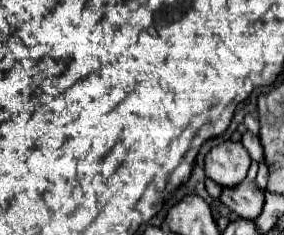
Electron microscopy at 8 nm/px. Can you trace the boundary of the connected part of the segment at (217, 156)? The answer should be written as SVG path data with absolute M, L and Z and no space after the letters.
M225 141L213 147L205 159L205 173L221 187L237 187L251 167L251 157L241 143Z

